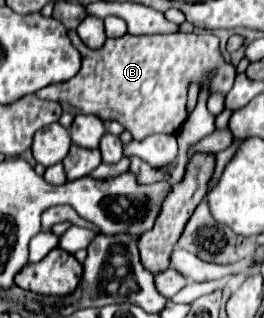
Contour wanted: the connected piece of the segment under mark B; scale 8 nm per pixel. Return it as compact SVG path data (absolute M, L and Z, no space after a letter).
M70 32L70 40L82 54L80 72L68 82L38 90L36 96L58 102L72 116L94 114L104 120L116 120L134 140L144 140L150 134L176 134L180 130L186 120L186 90L192 80L200 84L202 76L214 70L212 90L228 94L236 76L234 66L224 62L218 38L212 34L126 34L106 40L96 52L84 46L76 32Z

